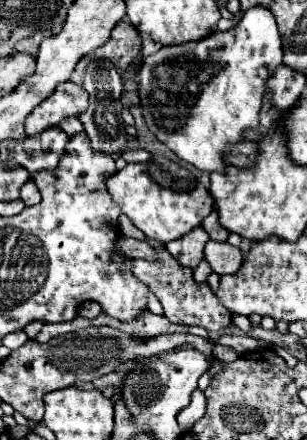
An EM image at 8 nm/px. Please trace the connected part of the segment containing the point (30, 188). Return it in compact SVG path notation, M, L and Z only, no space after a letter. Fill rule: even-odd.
M30 179L24 187L22 187L22 193L20 193L20 199L24 201L24 205L36 205L36 203L40 203L40 191L38 191L38 187L36 187L36 183Z

